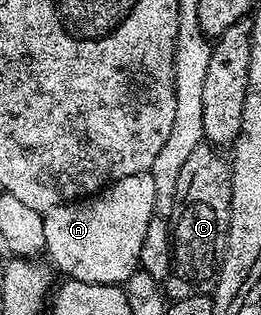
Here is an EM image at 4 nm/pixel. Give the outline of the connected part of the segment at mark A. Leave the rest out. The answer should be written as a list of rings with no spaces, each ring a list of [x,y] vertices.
[[[141,172],[120,178],[92,196],[48,209],[43,224],[49,263],[72,280],[124,285],[140,268],[140,246],[144,246],[148,222],[155,219],[155,202],[156,182],[152,182],[149,172]]]

